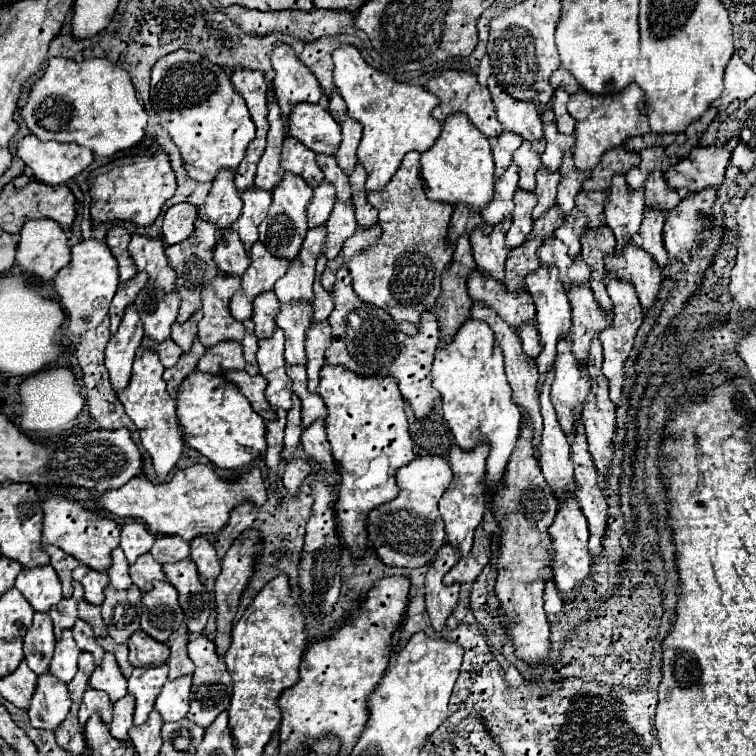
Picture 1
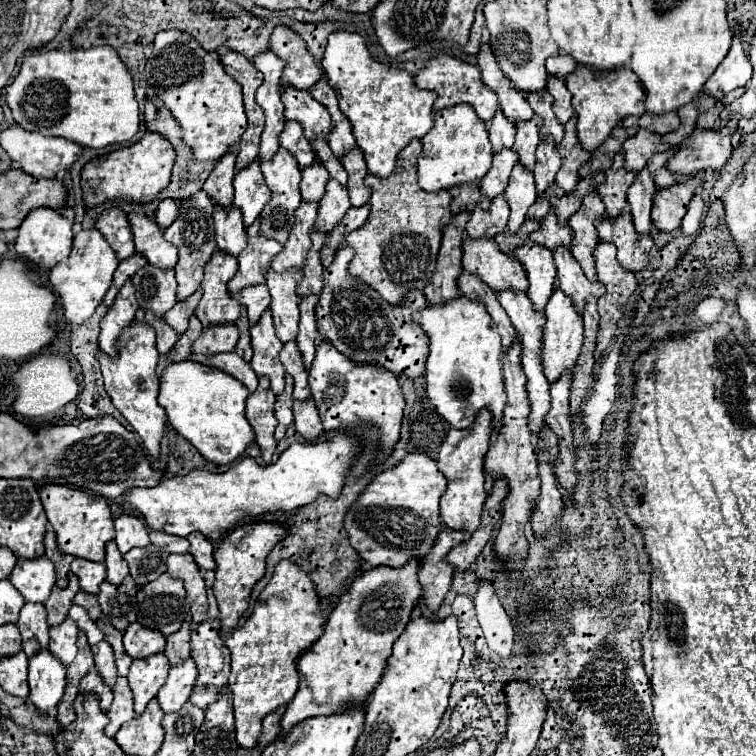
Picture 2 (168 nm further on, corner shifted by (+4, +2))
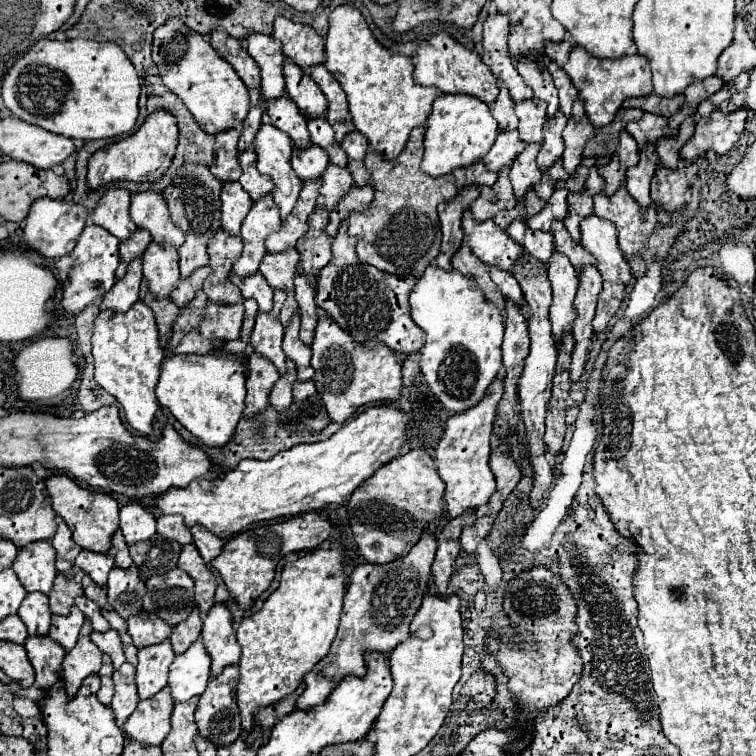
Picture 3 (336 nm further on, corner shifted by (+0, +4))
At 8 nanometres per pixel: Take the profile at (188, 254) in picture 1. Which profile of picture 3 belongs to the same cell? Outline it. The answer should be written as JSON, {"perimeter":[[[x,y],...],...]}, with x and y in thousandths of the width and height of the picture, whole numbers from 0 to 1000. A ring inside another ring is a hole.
{"perimeter":[[[241,220],[222,251],[222,275],[228,294],[246,310],[246,320],[238,325],[238,362],[249,368],[257,357],[275,352],[272,325],[291,304],[291,251],[294,243],[280,233],[272,220]]]}

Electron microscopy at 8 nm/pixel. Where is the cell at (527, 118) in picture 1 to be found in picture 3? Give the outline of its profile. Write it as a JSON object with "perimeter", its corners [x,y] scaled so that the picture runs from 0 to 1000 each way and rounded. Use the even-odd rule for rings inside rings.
{"perimeter":[[[664,19],[646,24],[640,29],[638,79],[651,93],[651,98],[669,111],[677,135],[696,135],[704,130],[704,119],[698,119],[698,114],[683,95],[680,79],[675,77],[669,63],[669,48],[672,48],[672,24],[667,24]]]}

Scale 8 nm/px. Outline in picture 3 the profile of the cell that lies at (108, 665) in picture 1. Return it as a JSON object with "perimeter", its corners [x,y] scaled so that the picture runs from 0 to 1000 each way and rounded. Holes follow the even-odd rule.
{"perimeter":[[[143,833],[138,839],[132,836],[124,836],[122,841],[122,849],[148,870],[148,878],[151,878],[151,886],[156,886],[156,881],[161,881],[161,876],[167,873],[164,870],[164,862],[161,862],[161,849],[159,849],[159,841],[153,839],[153,833]]]}

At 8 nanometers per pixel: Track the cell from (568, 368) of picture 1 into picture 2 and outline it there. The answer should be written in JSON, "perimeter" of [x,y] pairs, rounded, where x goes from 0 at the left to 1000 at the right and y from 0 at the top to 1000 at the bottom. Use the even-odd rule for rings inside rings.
{"perimeter":[[[735,373],[735,386],[730,386],[730,397],[725,397],[725,407],[720,407],[722,429],[720,429],[720,495],[725,505],[735,505],[741,495],[754,487],[759,489],[762,474],[770,460],[772,450],[772,434],[770,434],[770,418],[762,413],[762,405],[757,402],[757,394],[746,389]]]}

